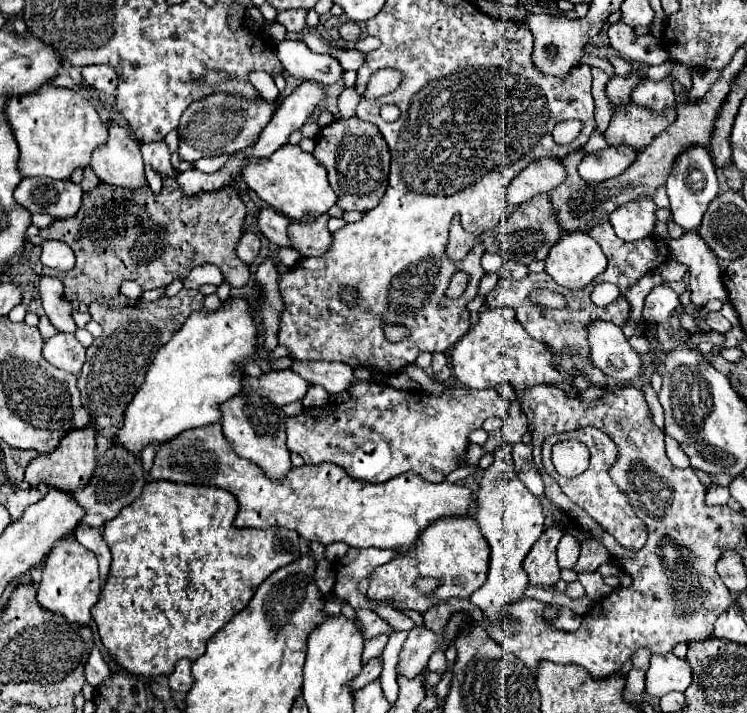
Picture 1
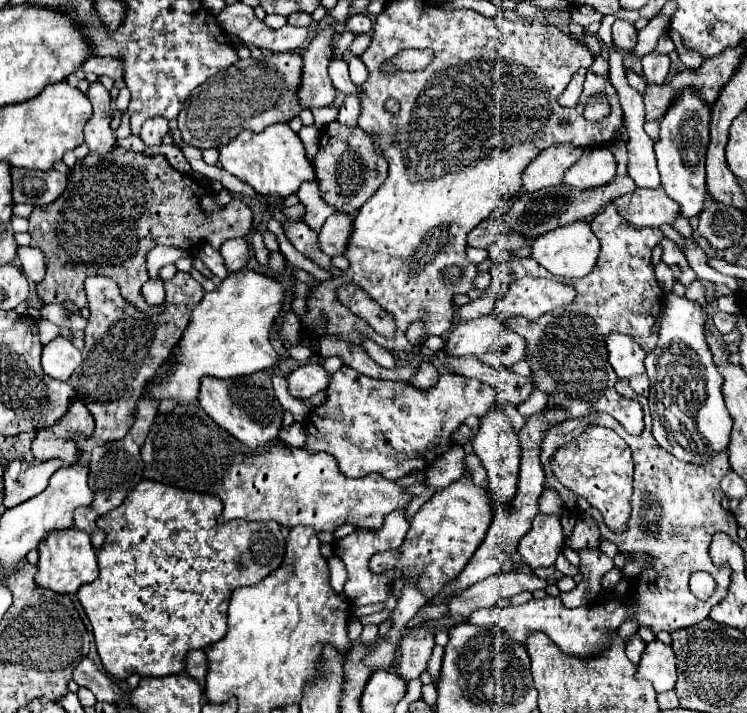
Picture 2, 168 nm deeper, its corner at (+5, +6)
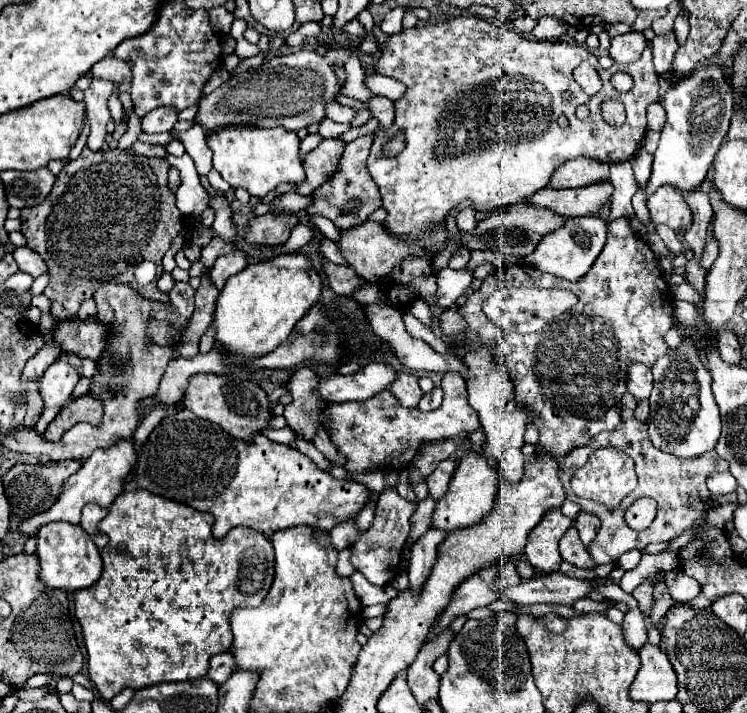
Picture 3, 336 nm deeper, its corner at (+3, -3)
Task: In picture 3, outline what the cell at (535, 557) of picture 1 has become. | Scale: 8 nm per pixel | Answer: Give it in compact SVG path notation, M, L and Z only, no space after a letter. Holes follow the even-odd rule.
M550 509L542 517L542 521L530 531L528 543L524 547L524 555L530 565L542 573L556 571L562 557L558 553L560 537L574 525L574 521L562 515L560 509Z

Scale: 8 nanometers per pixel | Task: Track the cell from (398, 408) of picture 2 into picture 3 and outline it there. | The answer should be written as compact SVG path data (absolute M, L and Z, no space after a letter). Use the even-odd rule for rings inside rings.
M446 373L442 379L444 389L444 401L442 407L430 413L424 413L420 409L406 409L398 405L396 397L390 391L380 391L380 395L374 395L366 401L346 401L346 403L330 403L328 405L328 419L332 423L330 427L330 439L336 445L336 449L346 457L346 471L350 473L368 473L372 467L386 467L394 465L396 469L408 467L408 463L414 459L416 451L424 441L438 441L438 439L456 439L460 433L474 433L480 429L478 413L468 405L468 395L464 387L464 379L458 373Z

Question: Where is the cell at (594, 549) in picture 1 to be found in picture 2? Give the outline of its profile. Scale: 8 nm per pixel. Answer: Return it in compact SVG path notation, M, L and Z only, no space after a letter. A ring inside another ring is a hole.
M582 516L578 522L576 522L576 528L570 536L564 538L564 544L572 550L594 550L598 548L598 528L596 528L596 522L590 518L590 516Z

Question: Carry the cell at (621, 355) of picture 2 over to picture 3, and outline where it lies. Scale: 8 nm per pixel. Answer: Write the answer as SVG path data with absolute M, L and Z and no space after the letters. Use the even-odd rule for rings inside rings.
M636 363L630 367L630 373L628 373L628 391L634 395L636 401L642 401L642 399L648 399L650 393L652 393L652 371L642 365L642 363Z

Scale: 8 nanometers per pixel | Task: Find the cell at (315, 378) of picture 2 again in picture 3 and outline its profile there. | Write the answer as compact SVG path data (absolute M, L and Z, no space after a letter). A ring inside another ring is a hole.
M368 363L360 373L356 375L332 375L328 379L320 379L318 393L326 401L358 401L358 399L370 399L376 393L384 391L388 385L392 385L398 377L398 371L388 363Z

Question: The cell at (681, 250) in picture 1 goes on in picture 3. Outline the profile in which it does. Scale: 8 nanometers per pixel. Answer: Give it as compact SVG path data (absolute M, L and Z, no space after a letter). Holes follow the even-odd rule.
M688 337L684 345L660 357L654 367L654 389L650 395L648 433L654 447L680 457L712 451L720 439L720 413L712 395L712 377L704 367L700 351Z

